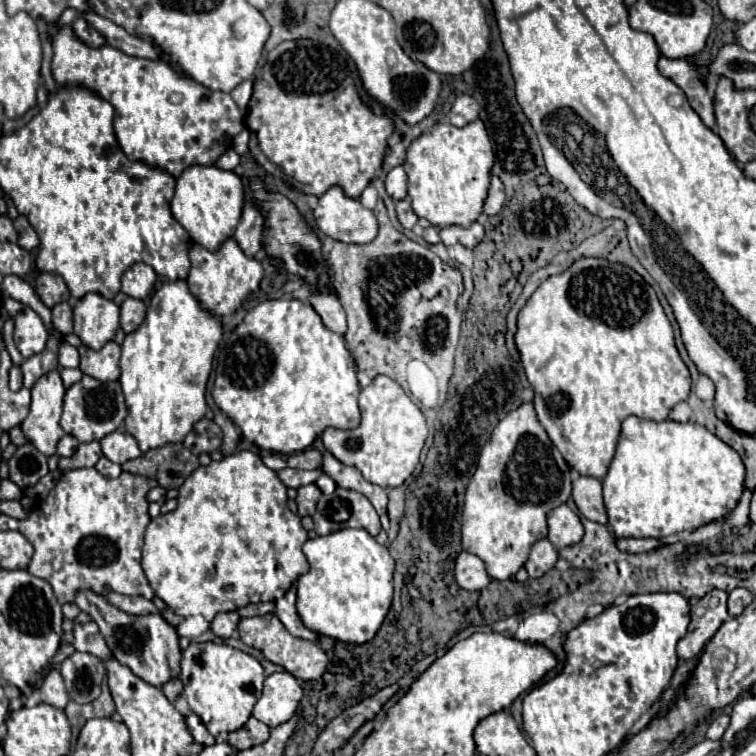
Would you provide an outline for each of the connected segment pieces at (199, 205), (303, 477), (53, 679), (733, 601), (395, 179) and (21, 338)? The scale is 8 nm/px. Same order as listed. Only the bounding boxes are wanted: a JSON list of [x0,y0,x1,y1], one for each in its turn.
[[171,165,243,251],[279,469,323,489],[39,669,69,709],[727,589,753,617],[385,167,407,201],[5,299,47,359]]

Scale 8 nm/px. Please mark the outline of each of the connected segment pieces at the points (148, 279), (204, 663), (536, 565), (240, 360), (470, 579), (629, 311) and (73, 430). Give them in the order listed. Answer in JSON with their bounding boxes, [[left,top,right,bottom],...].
[[121,263,157,299],[181,643,265,739],[525,539,557,579],[213,299,361,453],[455,551,489,591],[515,257,691,479],[61,375,125,443]]

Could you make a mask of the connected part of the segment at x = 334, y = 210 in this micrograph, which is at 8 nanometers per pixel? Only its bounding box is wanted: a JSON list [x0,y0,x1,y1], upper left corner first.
[313,187,377,243]

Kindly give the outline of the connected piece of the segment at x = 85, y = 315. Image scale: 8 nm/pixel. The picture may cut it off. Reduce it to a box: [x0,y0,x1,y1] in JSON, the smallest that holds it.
[73,293,119,349]

